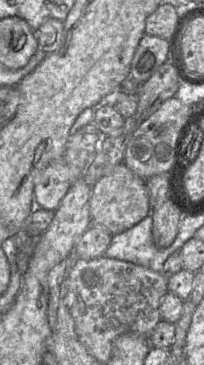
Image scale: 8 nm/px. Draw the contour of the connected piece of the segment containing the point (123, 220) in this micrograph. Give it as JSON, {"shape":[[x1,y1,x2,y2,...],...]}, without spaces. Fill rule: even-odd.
{"shape":[[124,163,92,186,90,214,92,224,107,229,112,236,120,234,151,214,152,208,146,181,133,173]]}

